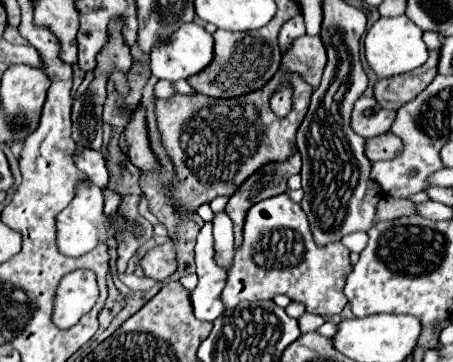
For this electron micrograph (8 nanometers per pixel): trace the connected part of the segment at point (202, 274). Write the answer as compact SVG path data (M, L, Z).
M207 222L201 232L197 234L197 246L195 246L195 264L197 264L197 276L199 284L191 292L193 312L199 320L213 322L219 318L225 308L221 302L221 292L225 284L225 272L217 268L213 262L213 236L211 236L211 224Z

